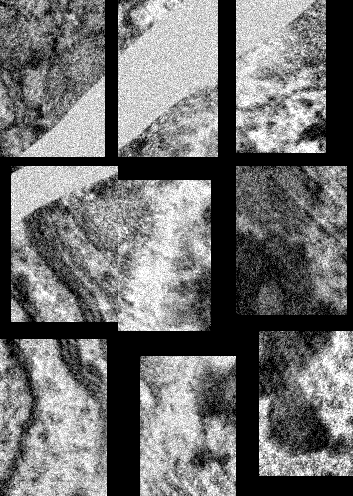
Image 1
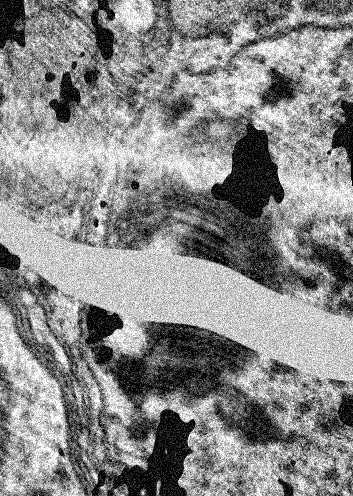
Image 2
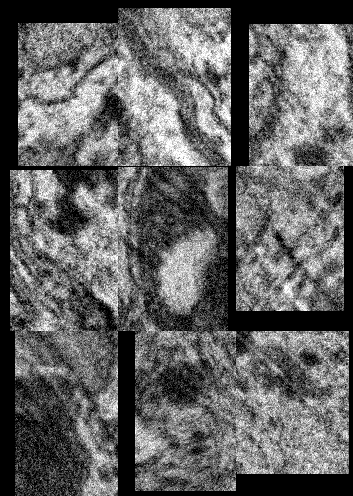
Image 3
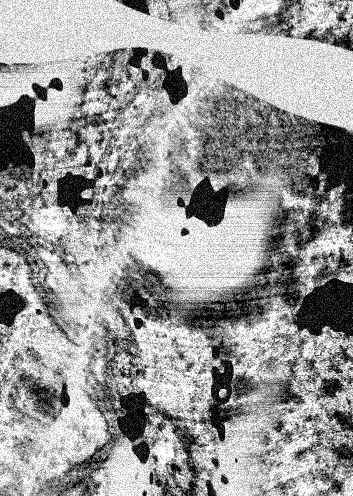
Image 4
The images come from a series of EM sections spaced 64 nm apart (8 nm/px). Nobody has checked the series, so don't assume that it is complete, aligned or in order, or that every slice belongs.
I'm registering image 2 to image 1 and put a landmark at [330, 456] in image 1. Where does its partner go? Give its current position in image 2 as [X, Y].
[285, 448]

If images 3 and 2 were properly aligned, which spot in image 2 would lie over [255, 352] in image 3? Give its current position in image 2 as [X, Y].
[221, 394]

